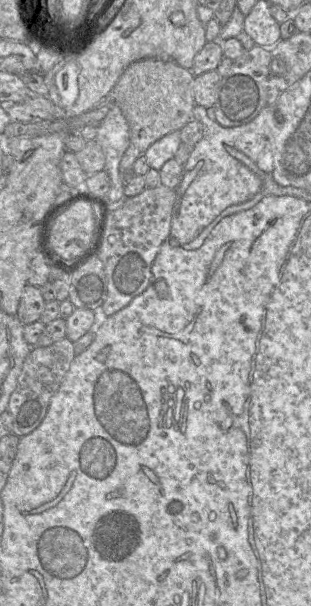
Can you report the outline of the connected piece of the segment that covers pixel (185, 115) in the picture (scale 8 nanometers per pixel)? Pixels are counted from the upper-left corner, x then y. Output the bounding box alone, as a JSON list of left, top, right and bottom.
[109,58,196,173]

